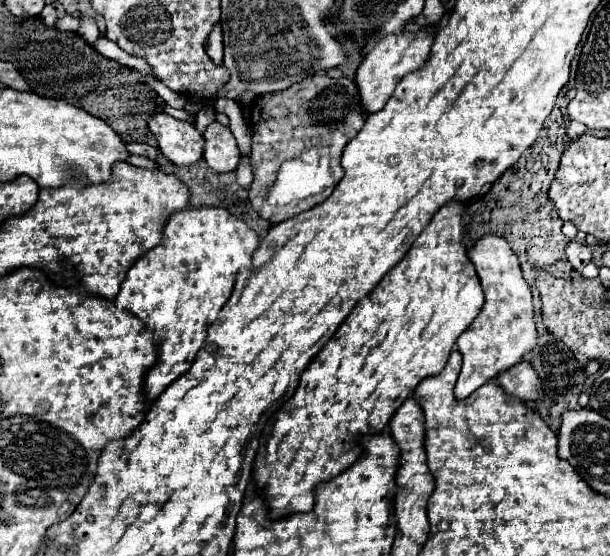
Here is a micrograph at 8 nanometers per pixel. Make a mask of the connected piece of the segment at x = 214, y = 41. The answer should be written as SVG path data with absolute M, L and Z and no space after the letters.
M217 23L207 41L205 41L205 49L207 49L207 55L215 61L215 63L221 63L223 61L223 37L221 37L221 23Z

